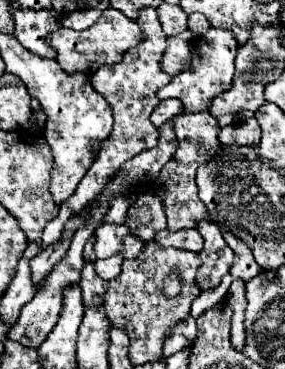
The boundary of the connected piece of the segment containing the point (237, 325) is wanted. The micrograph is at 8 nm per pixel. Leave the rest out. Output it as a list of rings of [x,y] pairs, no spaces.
[[[234,280],[226,300],[230,300],[232,308],[232,344],[236,350],[244,348],[244,310],[246,310],[246,296],[244,296],[244,282]]]

